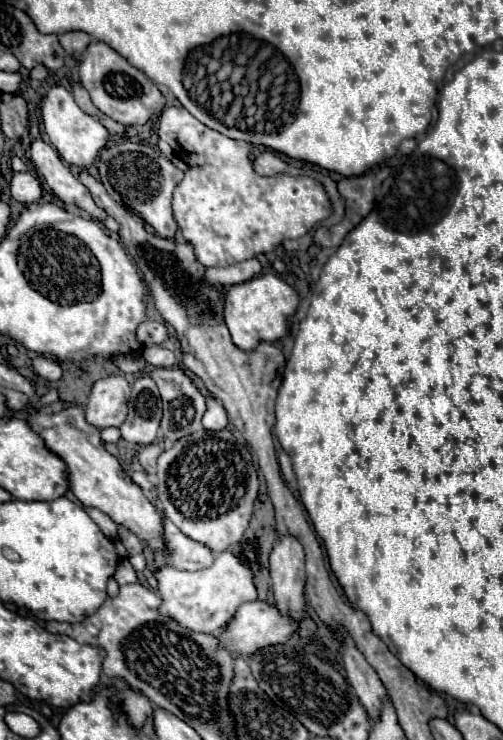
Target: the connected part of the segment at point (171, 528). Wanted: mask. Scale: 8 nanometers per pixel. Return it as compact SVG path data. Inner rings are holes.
M165 519L163 535L165 535L167 549L163 555L155 557L157 567L171 565L185 571L197 571L197 569L211 567L211 563L215 561L215 553L207 545L183 535L169 519Z

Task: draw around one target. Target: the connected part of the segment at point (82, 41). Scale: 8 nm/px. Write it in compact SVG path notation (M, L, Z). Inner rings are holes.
M69 31L69 33L59 35L59 43L69 55L79 59L83 55L83 51L87 49L87 45L91 43L91 37L83 31Z

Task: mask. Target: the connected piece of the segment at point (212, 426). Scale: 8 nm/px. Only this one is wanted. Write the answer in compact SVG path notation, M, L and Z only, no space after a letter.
M207 395L207 411L203 415L203 427L209 431L219 431L219 429L227 427L227 423L229 423L229 417L227 417L227 411L225 411L221 399Z

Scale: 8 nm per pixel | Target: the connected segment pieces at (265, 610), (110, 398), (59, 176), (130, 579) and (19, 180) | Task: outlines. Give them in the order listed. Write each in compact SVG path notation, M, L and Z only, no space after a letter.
M257 599L257 601L245 603L243 607L239 607L239 611L235 613L235 621L229 623L229 629L223 631L219 635L219 639L221 639L223 647L229 649L231 653L249 657L261 647L289 641L289 637L299 629L299 625L301 625L301 619L295 619L291 615L283 615L283 613L279 613L279 609L273 603Z
M109 375L109 377L95 381L89 401L87 401L87 421L99 429L105 429L109 425L119 427L123 423L123 419L127 417L129 393L131 393L131 385L127 383L127 379L123 375Z
M43 139L33 141L31 143L31 161L33 161L37 173L43 175L47 185L53 189L53 193L63 203L67 203L67 205L73 203L73 205L85 209L91 217L95 217L99 221L103 221L107 217L107 213L101 207L97 207L95 201L91 199L89 189L83 183L79 183L79 179L63 163L63 159L59 157L55 147L45 143Z
M123 559L123 561L119 563L117 573L115 573L115 579L117 579L119 585L127 585L127 583L135 583L135 581L137 581L137 573L135 573L133 565L131 565L127 559Z
M15 173L11 179L11 195L21 203L37 203L41 199L39 179L31 173Z

